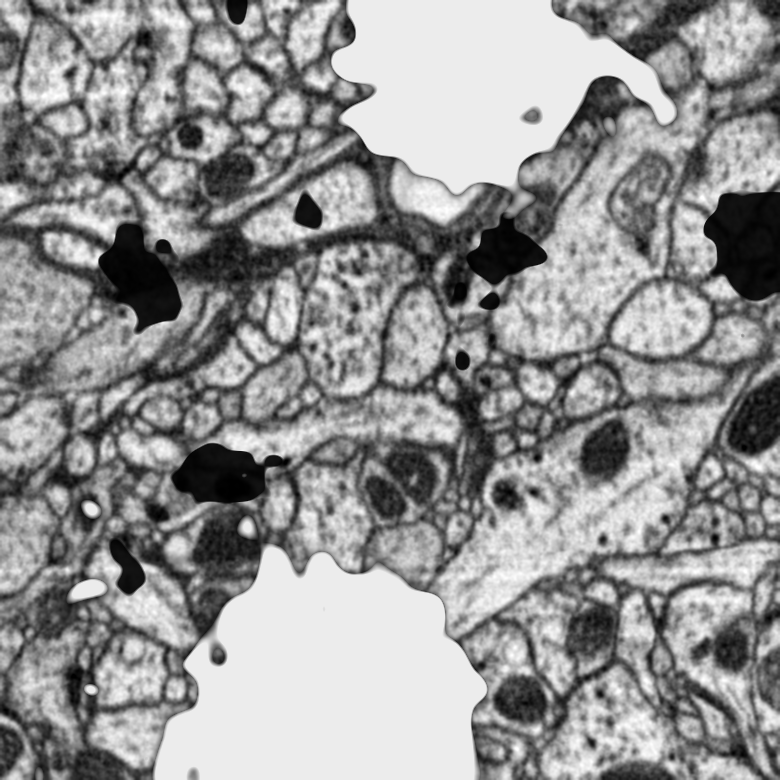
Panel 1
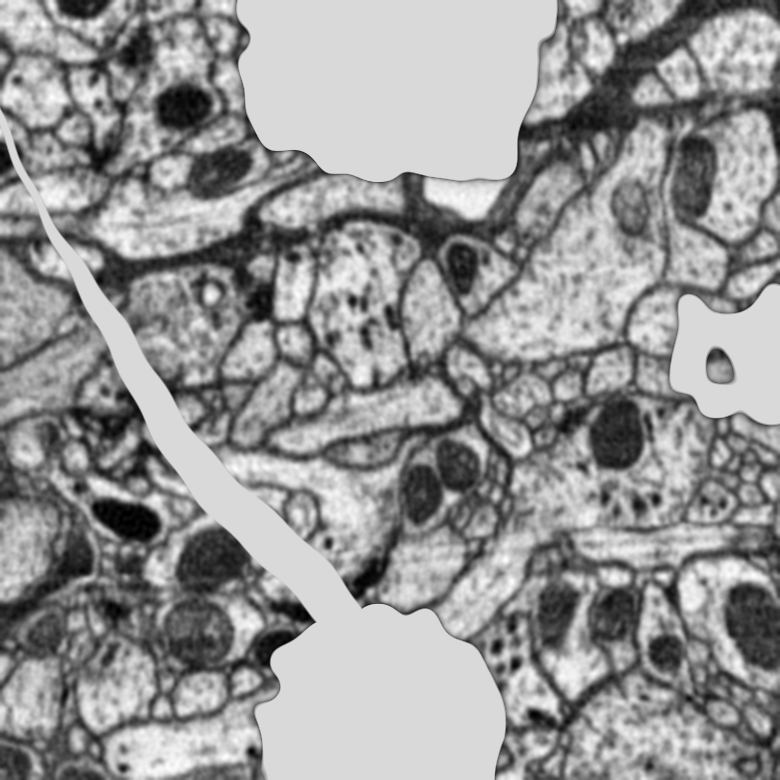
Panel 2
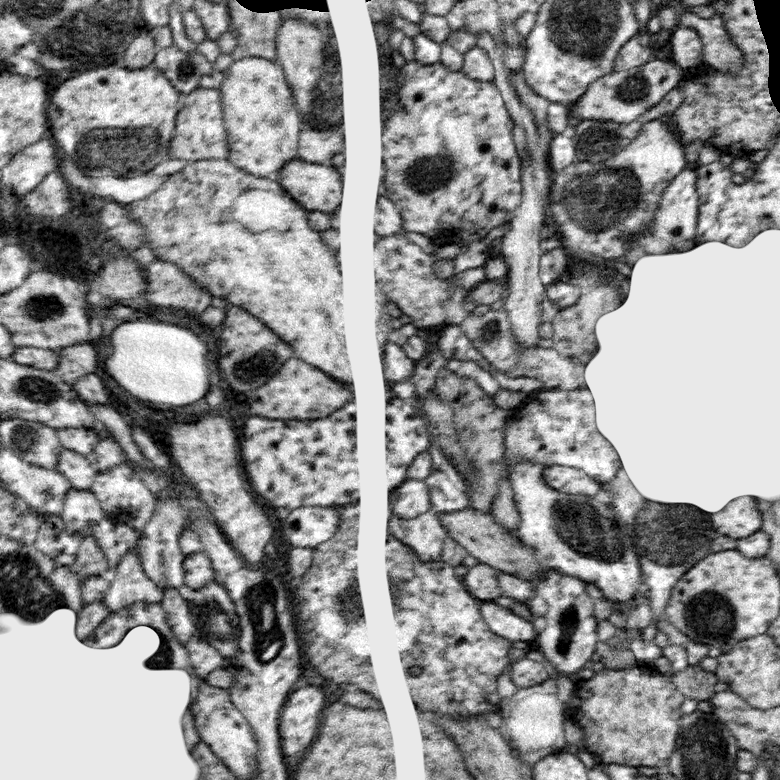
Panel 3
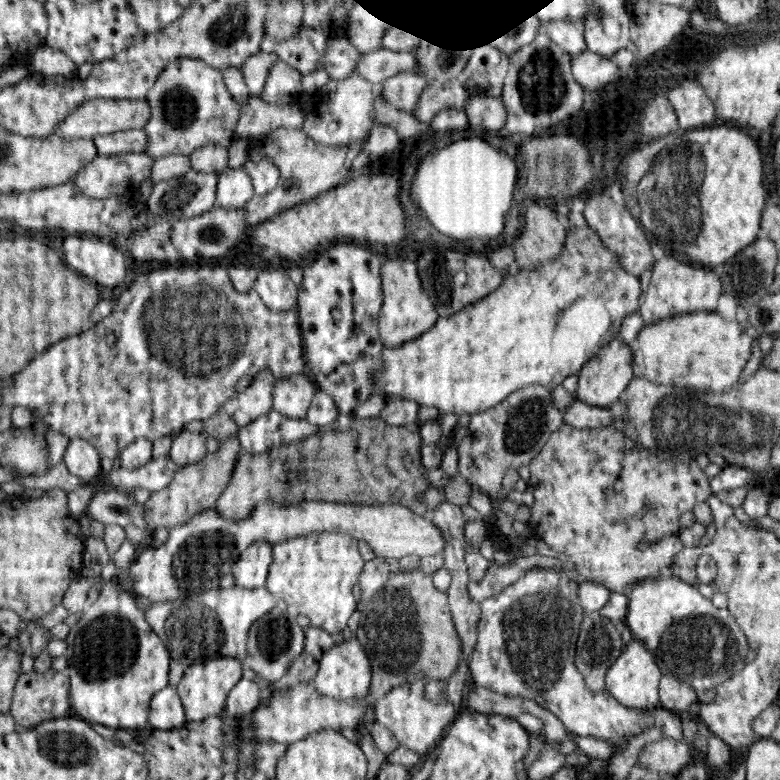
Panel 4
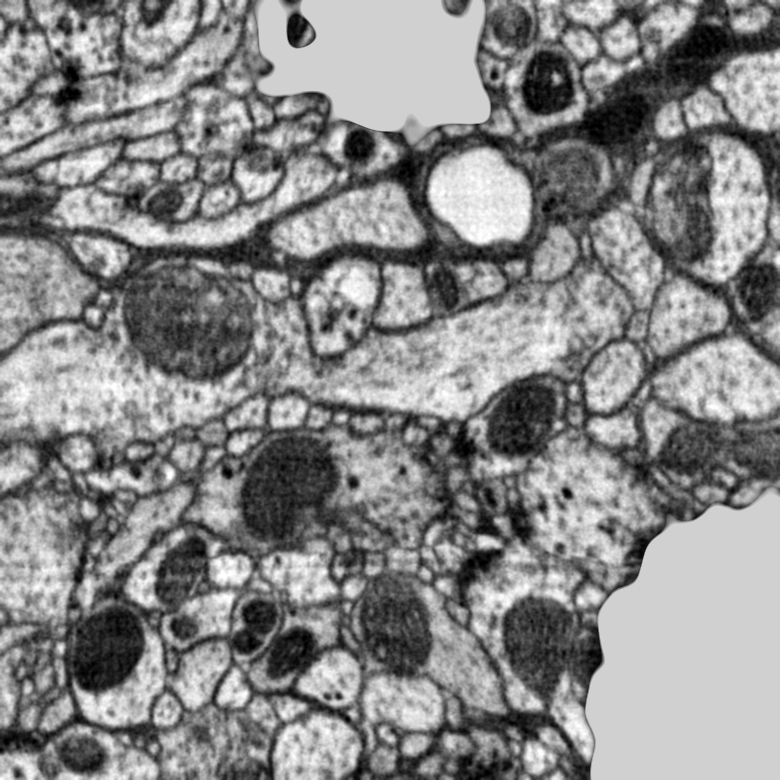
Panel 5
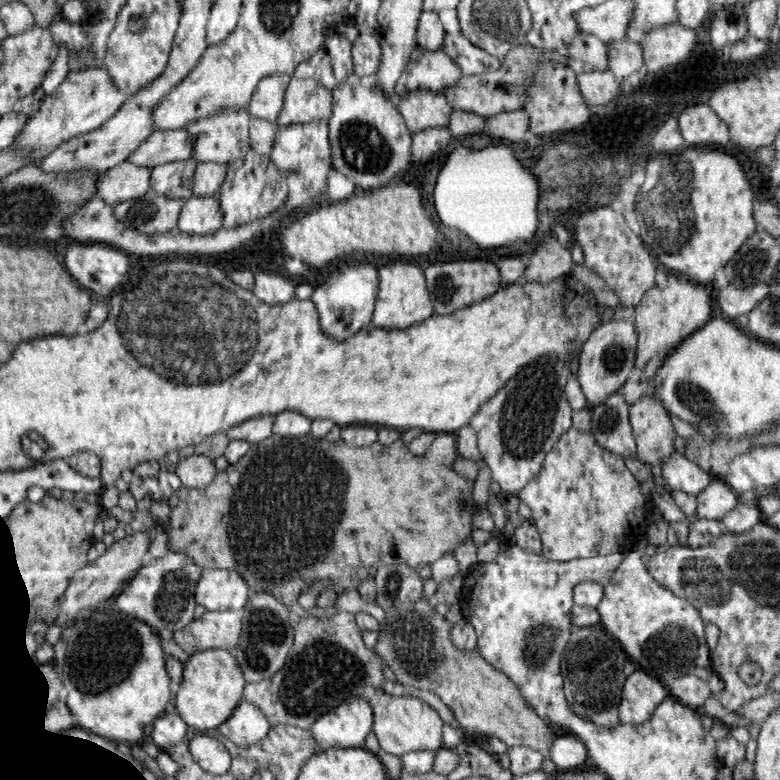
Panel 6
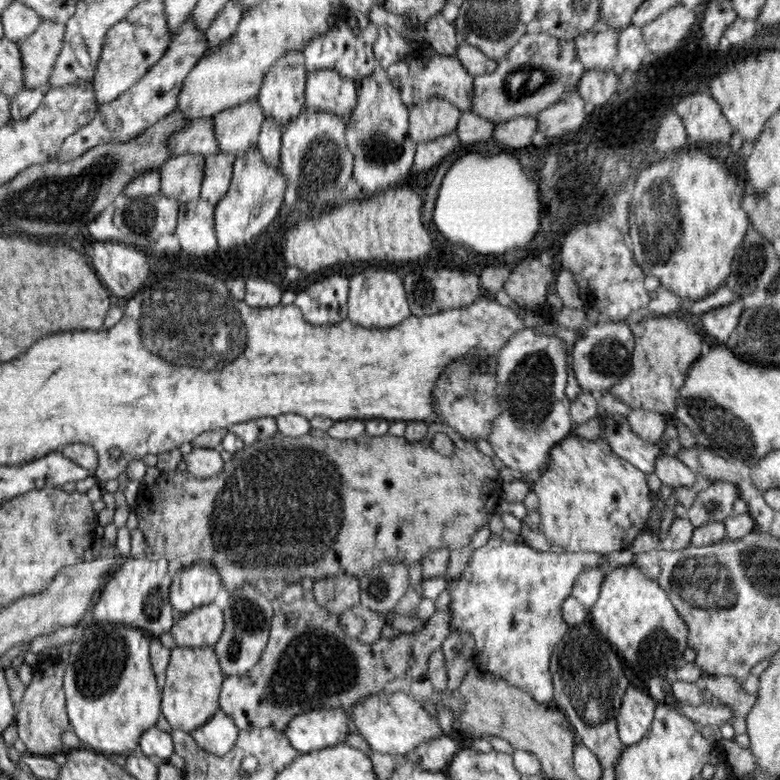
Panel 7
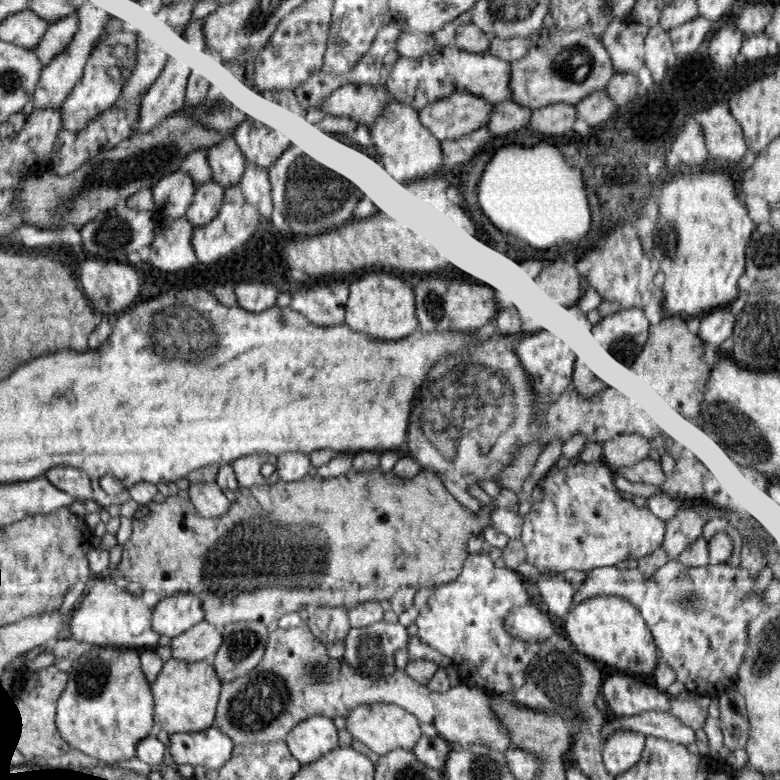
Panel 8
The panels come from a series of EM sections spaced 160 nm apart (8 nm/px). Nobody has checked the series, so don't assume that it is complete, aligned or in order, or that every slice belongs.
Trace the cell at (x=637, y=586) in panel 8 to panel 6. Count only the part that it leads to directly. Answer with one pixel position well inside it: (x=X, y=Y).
(x=760, y=588)

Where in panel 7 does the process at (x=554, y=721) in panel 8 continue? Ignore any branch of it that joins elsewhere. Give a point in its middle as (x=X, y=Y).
(x=492, y=708)

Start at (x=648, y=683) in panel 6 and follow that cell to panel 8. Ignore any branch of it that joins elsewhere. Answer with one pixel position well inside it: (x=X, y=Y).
(x=622, y=750)

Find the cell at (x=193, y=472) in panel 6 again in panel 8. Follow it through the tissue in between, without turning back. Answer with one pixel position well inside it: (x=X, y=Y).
(x=209, y=499)

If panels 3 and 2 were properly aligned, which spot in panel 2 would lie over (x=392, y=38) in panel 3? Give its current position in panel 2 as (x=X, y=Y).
(x=741, y=431)

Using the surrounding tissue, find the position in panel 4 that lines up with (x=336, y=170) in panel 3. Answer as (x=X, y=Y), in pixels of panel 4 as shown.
(x=615, y=405)

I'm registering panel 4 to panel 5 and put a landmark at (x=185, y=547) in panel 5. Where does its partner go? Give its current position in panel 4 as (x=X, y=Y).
(x=192, y=553)

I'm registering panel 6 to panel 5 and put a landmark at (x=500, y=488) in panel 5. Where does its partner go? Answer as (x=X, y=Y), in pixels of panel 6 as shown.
(x=511, y=496)

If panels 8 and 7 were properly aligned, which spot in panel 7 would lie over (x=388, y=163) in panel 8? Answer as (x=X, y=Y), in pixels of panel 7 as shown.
(x=374, y=170)

